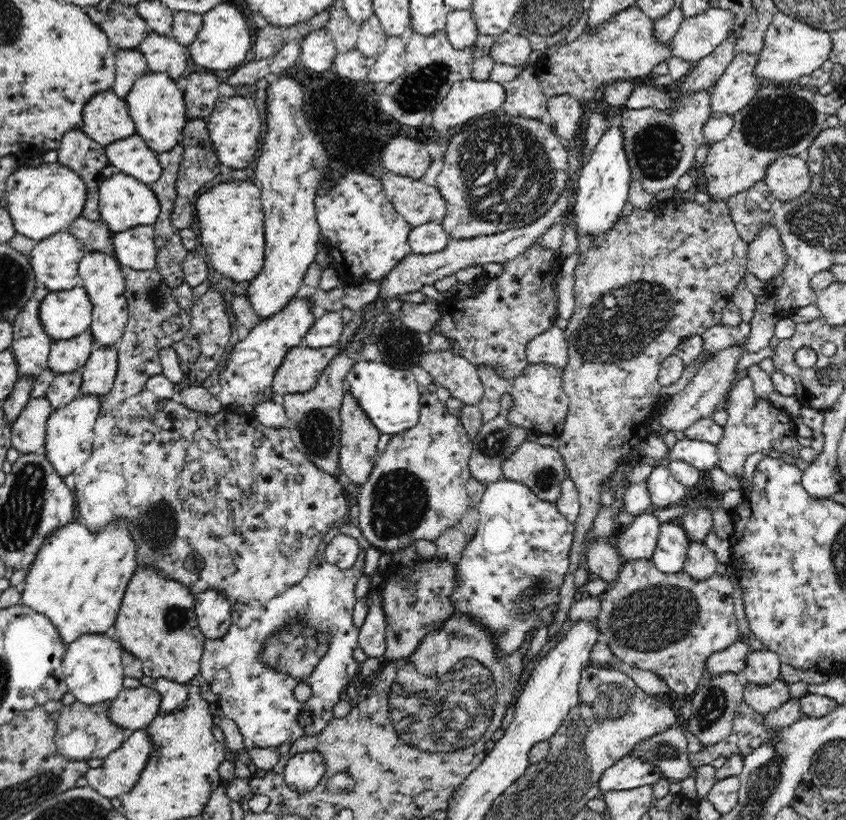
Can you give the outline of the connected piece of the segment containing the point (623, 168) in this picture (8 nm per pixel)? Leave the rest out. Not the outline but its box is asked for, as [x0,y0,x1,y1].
[572,126,633,238]

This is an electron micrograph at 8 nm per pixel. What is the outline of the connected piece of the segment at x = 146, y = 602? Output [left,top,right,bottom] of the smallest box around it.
[113,566,207,684]

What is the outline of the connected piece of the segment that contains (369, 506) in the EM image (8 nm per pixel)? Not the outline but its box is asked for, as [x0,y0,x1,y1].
[357,391,473,551]

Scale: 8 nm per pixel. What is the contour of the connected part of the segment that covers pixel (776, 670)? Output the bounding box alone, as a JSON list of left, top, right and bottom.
[741,649,780,686]

